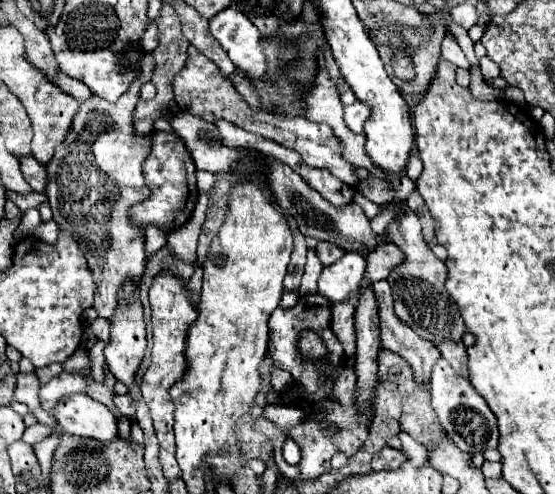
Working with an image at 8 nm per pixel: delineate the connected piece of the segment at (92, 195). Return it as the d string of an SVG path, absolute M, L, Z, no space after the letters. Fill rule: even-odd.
M149 54L143 56L135 70L135 82L131 82L127 94L123 94L115 104L99 96L91 96L81 102L79 114L75 114L75 122L71 124L71 134L67 134L61 146L55 148L53 160L47 164L47 198L53 210L53 220L59 228L69 230L83 248L99 286L93 308L107 320L113 316L117 306L117 292L121 284L129 278L139 280L145 272L143 232L129 224L127 208L149 196L141 176L141 164L149 154L147 150L151 146L151 138L147 134L133 134L131 114L141 86L153 76L153 58Z

